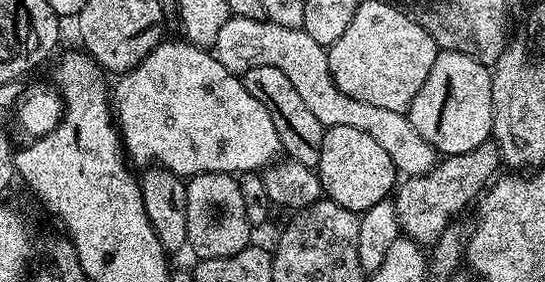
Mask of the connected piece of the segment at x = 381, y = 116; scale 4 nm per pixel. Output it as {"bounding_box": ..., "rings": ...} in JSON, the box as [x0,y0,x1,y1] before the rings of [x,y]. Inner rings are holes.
{"bounding_box":[214,16,438,176],"rings":[[[229,16],[218,31],[214,55],[229,72],[237,76],[255,66],[273,66],[286,72],[286,76],[290,76],[290,84],[298,88],[302,101],[310,108],[310,112],[314,112],[314,116],[318,116],[321,124],[326,128],[359,128],[374,136],[374,140],[386,148],[386,153],[401,175],[415,176],[435,166],[438,161],[438,152],[430,143],[422,140],[422,136],[418,136],[407,113],[390,112],[390,108],[374,108],[374,104],[362,104],[362,100],[346,96],[346,92],[334,84],[326,47],[318,44],[318,40],[314,40],[314,36],[310,36],[303,28],[284,28],[282,24],[274,24],[264,18]]]}

